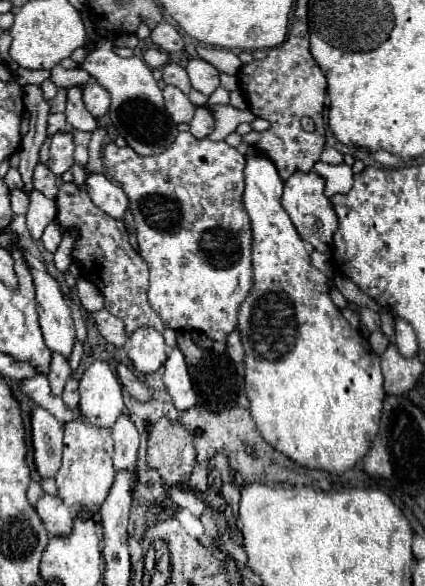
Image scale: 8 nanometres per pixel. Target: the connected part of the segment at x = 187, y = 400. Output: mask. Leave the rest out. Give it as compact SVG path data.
M172 348L168 360L164 364L164 384L174 402L174 406L184 412L196 404L196 394L192 388L192 380L188 376L188 366L180 348Z

